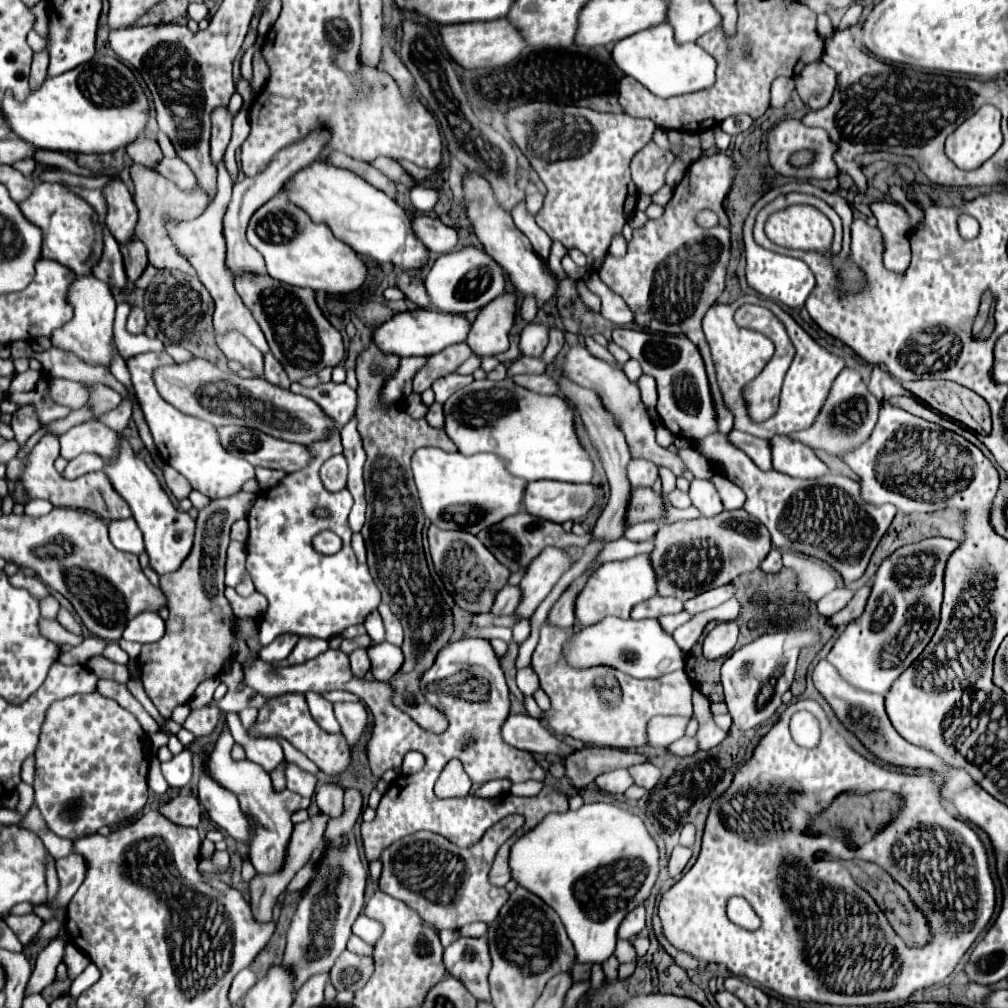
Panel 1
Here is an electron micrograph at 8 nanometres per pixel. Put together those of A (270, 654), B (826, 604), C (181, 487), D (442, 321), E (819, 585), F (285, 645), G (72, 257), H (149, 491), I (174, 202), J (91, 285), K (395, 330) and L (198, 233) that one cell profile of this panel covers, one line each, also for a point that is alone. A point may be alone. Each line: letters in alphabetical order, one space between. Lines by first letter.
A F
B
C
D K
E
G
H
I
J
L

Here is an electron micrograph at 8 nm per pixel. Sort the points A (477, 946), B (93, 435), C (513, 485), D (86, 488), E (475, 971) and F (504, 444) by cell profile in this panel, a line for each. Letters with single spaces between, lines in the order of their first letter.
A E
B
C
D
F

